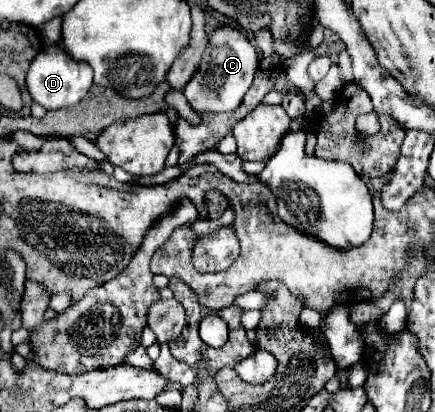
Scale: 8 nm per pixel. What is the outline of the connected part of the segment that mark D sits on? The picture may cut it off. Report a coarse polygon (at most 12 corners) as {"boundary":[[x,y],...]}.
{"boundary":[[60,44],[34,56],[26,88],[46,110],[78,104],[92,68]]}

